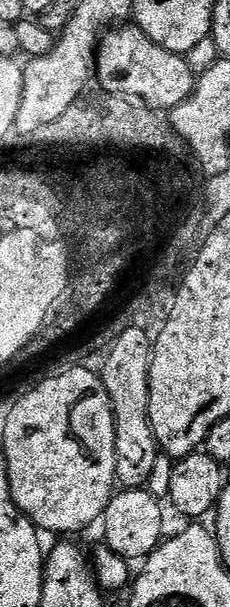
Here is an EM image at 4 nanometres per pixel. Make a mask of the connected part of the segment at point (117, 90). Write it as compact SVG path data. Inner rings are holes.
M116 26L104 32L99 38L99 47L95 51L95 79L100 79L100 88L106 92L113 92L116 96L126 96L137 102L143 102L153 110L171 110L176 108L192 94L196 86L197 77L190 70L187 59L181 53L171 52L158 42L154 42L141 28Z

